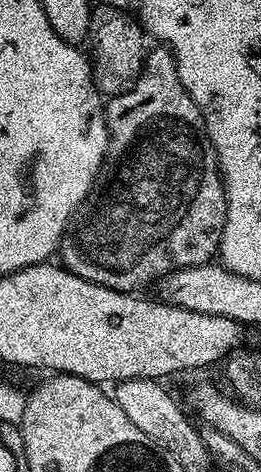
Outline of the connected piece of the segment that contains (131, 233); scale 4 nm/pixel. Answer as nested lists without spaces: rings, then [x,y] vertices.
[[[168,46],[154,47],[146,53],[145,66],[133,87],[104,103],[105,126],[109,129],[105,165],[89,195],[69,219],[69,229],[59,247],[59,258],[66,270],[122,292],[141,292],[144,286],[160,283],[171,272],[212,263],[227,220],[225,183],[221,181],[217,153],[205,131],[201,109],[183,88],[177,61]]]

